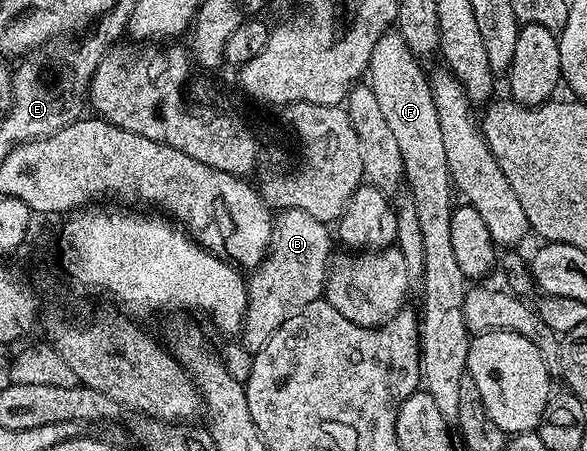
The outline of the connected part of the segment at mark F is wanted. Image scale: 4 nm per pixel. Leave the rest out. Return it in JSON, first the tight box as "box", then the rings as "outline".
{"box":[367,31,471,422],"outline":[[[386,31],[375,43],[369,59],[367,83],[371,91],[375,91],[375,100],[383,111],[383,119],[391,127],[395,140],[399,142],[399,155],[403,155],[405,168],[404,184],[407,192],[413,196],[415,215],[419,215],[419,228],[423,231],[423,275],[421,276],[421,309],[419,308],[419,324],[421,326],[421,380],[424,392],[435,399],[435,407],[445,420],[456,422],[459,415],[459,382],[467,376],[467,355],[471,334],[465,325],[463,303],[467,292],[467,279],[463,271],[459,271],[459,263],[455,263],[455,251],[451,247],[451,215],[454,205],[449,203],[449,195],[453,193],[447,167],[447,151],[443,151],[443,134],[439,127],[439,115],[435,111],[435,101],[431,95],[429,78],[426,70],[421,70],[419,59],[407,47],[403,35],[396,31]]]}

